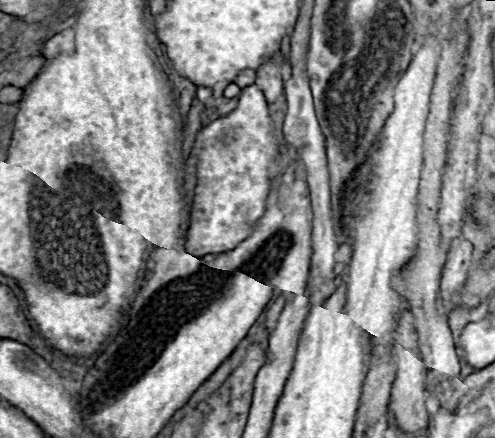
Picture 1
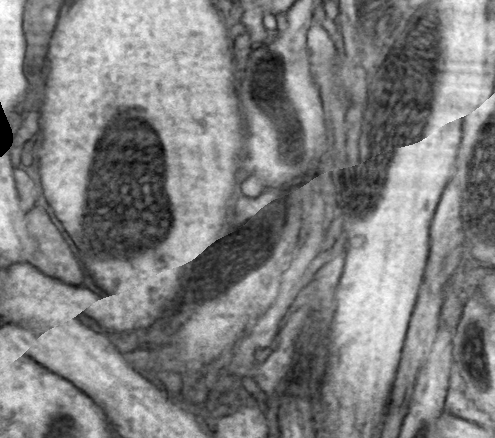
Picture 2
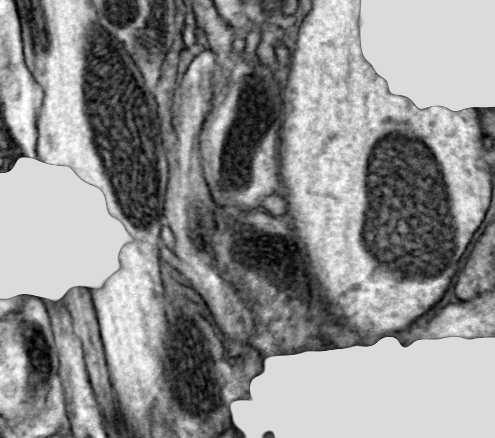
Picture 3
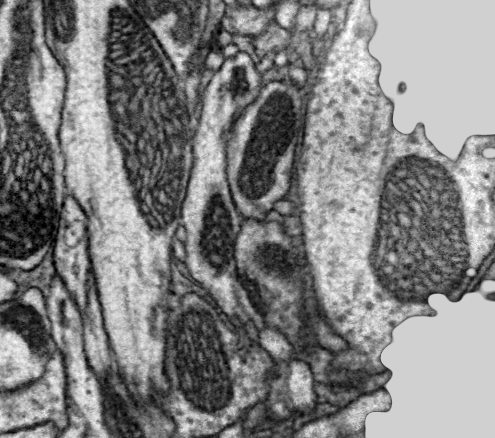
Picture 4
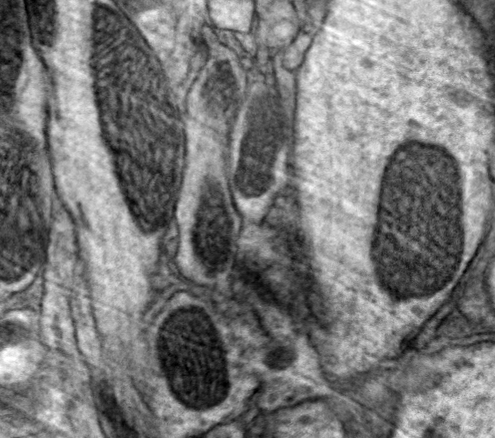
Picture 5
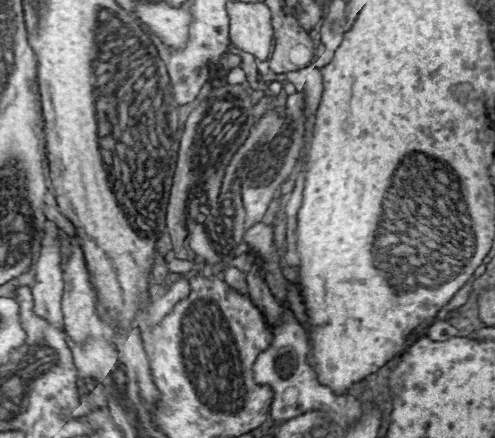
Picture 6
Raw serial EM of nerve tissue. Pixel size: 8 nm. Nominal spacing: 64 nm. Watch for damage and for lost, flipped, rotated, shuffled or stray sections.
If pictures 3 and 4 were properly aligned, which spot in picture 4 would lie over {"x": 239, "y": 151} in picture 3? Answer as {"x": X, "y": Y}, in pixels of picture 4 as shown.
{"x": 262, "y": 153}

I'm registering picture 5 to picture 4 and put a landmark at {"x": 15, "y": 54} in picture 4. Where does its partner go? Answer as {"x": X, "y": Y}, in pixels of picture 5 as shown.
{"x": 1, "y": 60}

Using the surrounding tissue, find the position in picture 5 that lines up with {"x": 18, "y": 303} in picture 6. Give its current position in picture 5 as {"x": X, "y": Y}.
{"x": 28, "y": 314}

